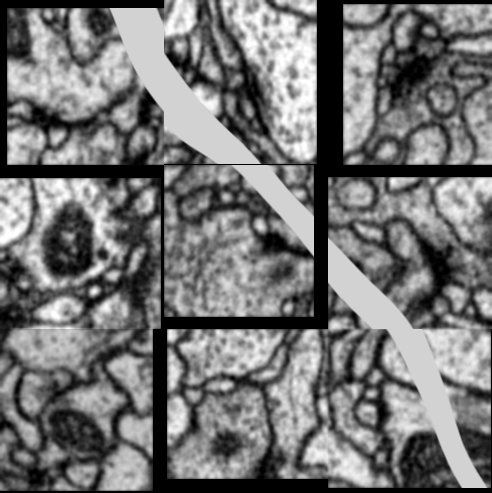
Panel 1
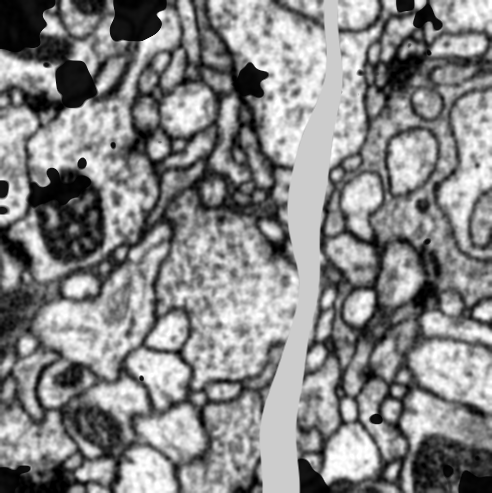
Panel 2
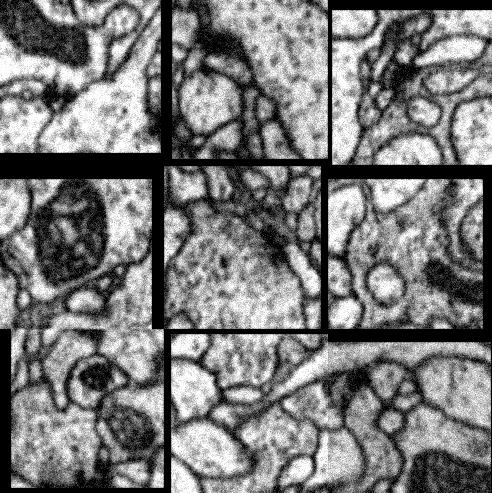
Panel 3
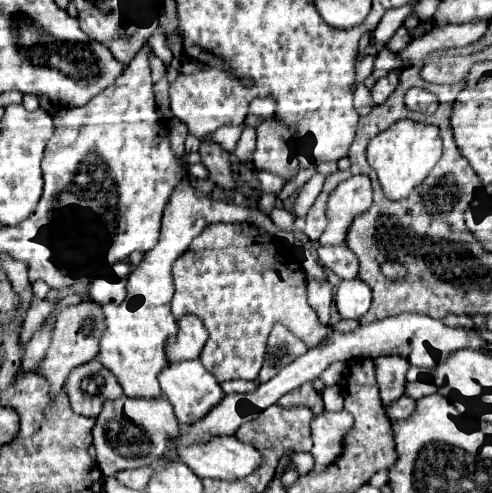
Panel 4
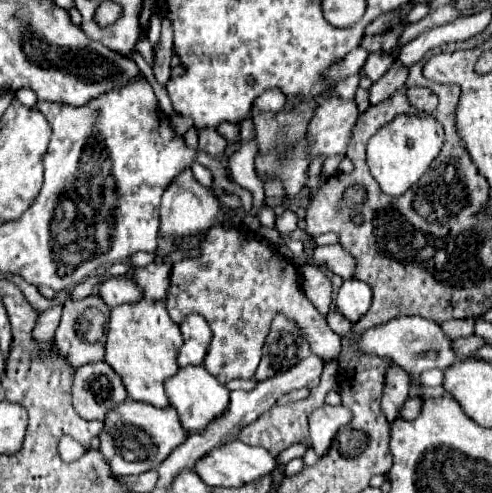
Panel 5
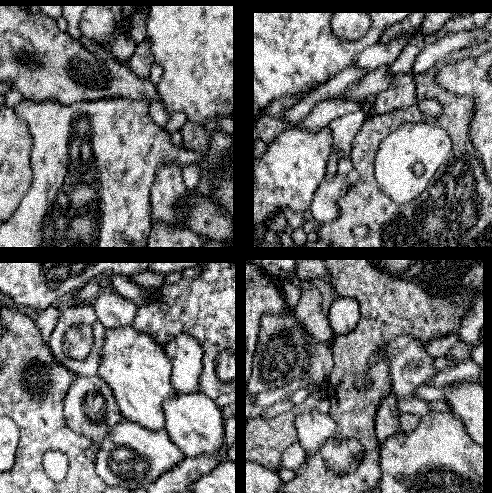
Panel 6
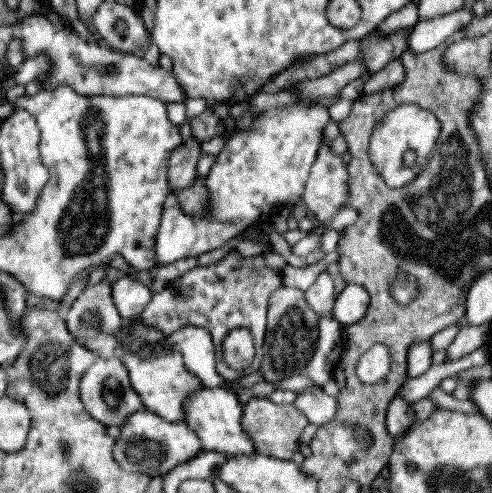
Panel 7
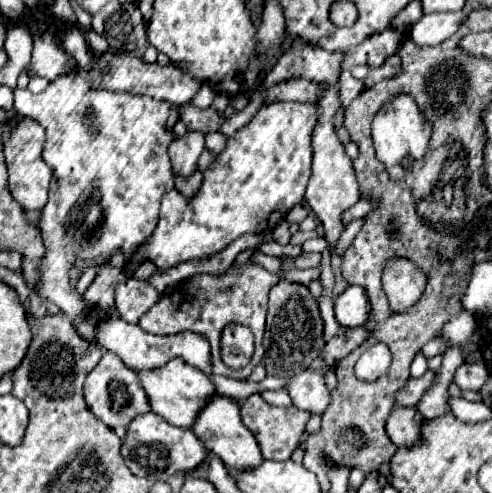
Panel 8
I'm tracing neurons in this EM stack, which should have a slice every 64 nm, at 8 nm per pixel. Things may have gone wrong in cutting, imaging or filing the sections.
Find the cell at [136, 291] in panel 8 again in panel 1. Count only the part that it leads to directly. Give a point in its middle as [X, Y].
[68, 307]

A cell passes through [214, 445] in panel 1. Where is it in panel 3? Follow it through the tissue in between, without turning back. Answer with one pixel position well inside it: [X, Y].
[276, 438]

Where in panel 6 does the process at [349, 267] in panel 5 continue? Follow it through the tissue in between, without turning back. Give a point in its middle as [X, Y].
[308, 270]

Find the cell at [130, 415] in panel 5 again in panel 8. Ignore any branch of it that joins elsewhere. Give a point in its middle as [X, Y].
[154, 449]

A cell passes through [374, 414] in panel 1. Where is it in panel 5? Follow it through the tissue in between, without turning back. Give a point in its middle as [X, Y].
[413, 407]

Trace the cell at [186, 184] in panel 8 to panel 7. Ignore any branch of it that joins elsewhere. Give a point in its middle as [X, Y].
[193, 200]

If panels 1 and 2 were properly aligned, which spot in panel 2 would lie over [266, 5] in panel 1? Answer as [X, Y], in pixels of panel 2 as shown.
[264, 10]

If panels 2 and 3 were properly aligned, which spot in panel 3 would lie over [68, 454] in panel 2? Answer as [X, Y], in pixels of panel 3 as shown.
[95, 451]

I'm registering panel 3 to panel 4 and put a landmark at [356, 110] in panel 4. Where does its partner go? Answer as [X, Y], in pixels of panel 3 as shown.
[359, 119]

